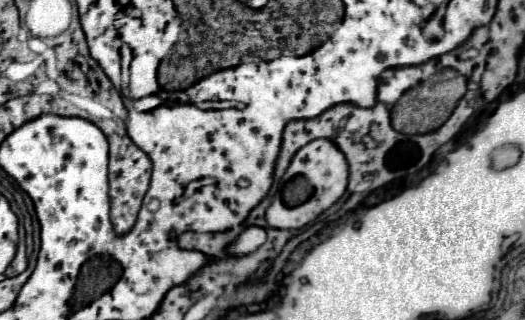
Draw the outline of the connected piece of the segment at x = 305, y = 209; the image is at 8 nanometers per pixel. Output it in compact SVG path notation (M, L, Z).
M327 139L309 141L305 147L301 147L293 155L289 167L291 167L291 175L299 173L299 175L307 177L307 185L311 187L311 191L309 191L309 197L303 203L295 205L295 207L287 207L283 203L283 199L281 201L271 201L271 205L267 207L265 219L267 219L269 227L275 227L275 229L299 229L299 227L307 225L321 211L331 207L343 195L343 191L347 187L347 161L345 161L343 153L337 149L337 145L333 141L327 141Z

